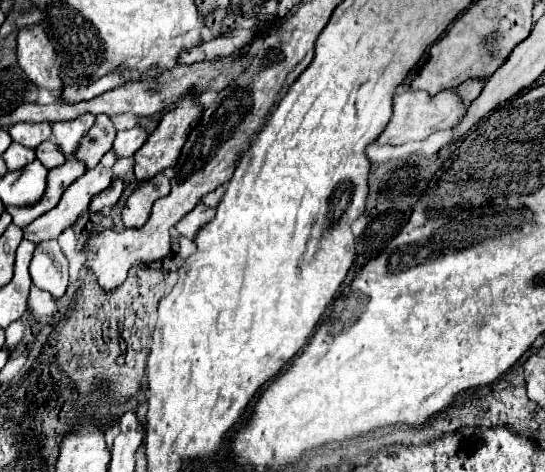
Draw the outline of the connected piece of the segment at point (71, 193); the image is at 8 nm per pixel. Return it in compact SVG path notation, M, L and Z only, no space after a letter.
M108 151L102 161L94 167L94 169L88 169L78 181L74 181L62 195L60 203L50 209L48 213L44 213L42 217L38 217L36 221L32 221L28 227L24 227L24 239L32 241L32 243L40 243L40 241L48 241L48 239L56 239L66 227L72 227L76 223L76 219L88 209L92 197L96 197L98 193L102 193L110 183L112 183L112 165L116 163L114 159L114 151Z

